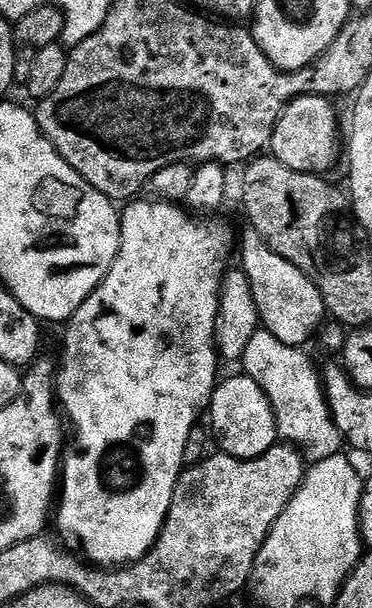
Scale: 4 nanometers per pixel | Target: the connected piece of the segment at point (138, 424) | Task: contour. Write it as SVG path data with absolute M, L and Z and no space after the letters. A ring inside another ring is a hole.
M150 197L136 198L124 207L127 208L122 208L119 220L119 255L113 261L101 285L97 285L97 289L85 300L81 309L77 309L77 313L73 313L67 320L67 332L63 335L63 368L60 366L57 371L57 403L66 422L75 426L75 444L66 448L61 460L61 490L57 495L57 510L53 515L53 523L59 526L58 538L67 539L68 548L83 547L82 554L86 562L104 569L115 569L120 565L130 565L143 559L154 549L165 525L173 493L177 489L177 481L185 470L185 441L189 441L189 433L200 422L199 414L202 411L204 414L205 408L210 404L211 395L215 392L217 380L220 378L221 360L215 345L219 294L223 288L223 277L229 270L227 262L231 259L231 250L234 247L236 250L237 247L237 235L231 232L229 224L215 219L219 217L196 217L182 206L156 201Z

